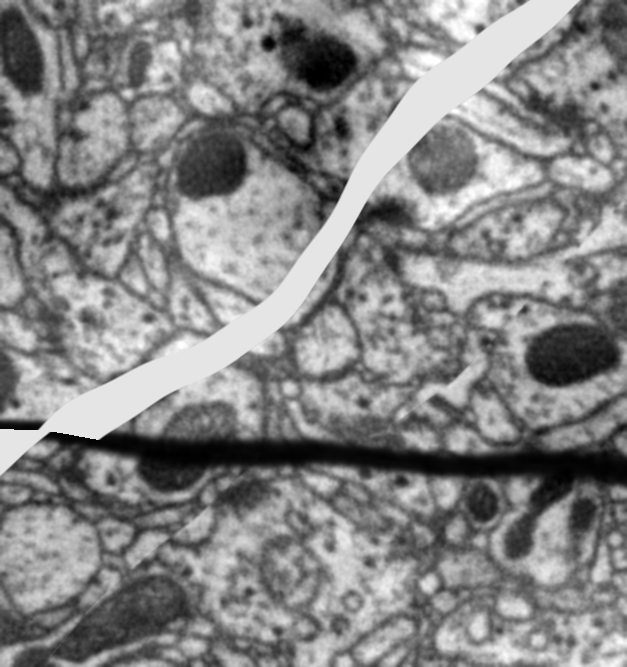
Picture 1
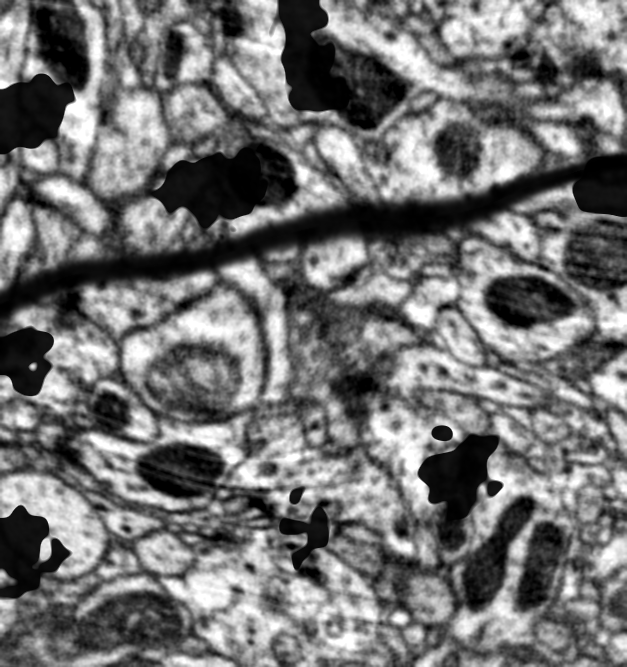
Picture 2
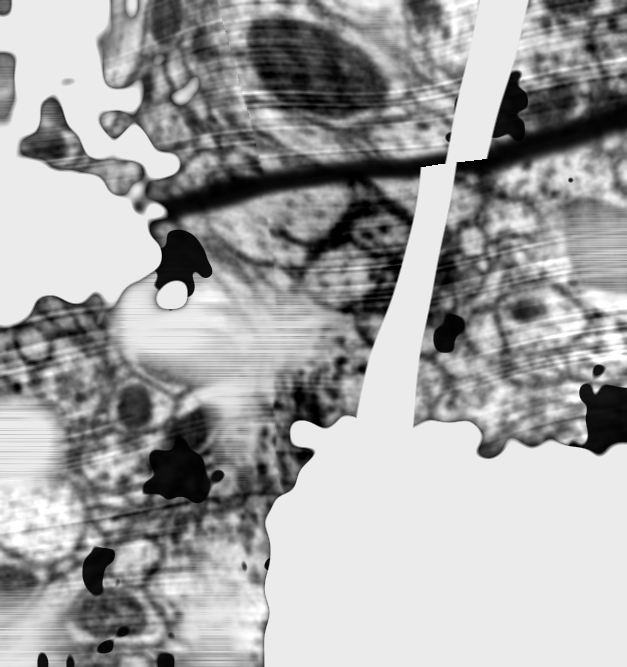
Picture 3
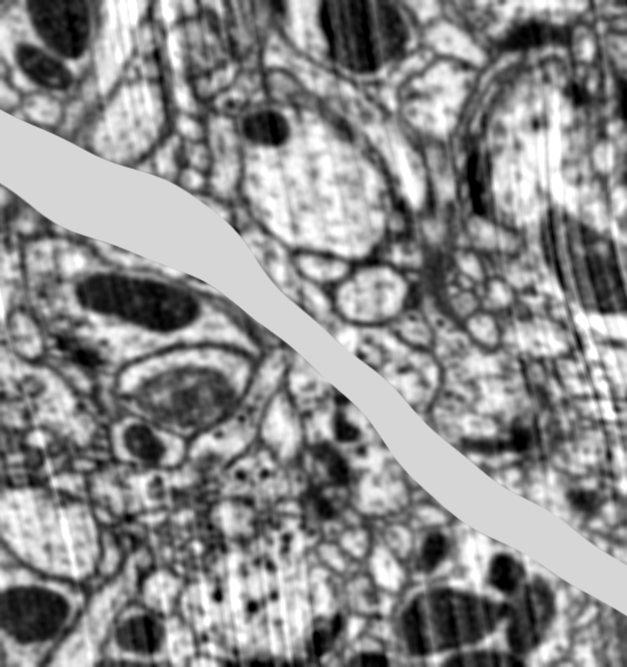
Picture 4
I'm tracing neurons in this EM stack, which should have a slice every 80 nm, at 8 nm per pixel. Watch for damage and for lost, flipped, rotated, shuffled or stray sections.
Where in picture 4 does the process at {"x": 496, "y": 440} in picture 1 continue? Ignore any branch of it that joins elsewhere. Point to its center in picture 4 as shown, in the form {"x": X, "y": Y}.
{"x": 482, "y": 327}

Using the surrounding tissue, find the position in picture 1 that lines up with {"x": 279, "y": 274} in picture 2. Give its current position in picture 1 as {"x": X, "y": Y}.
{"x": 267, "y": 366}

